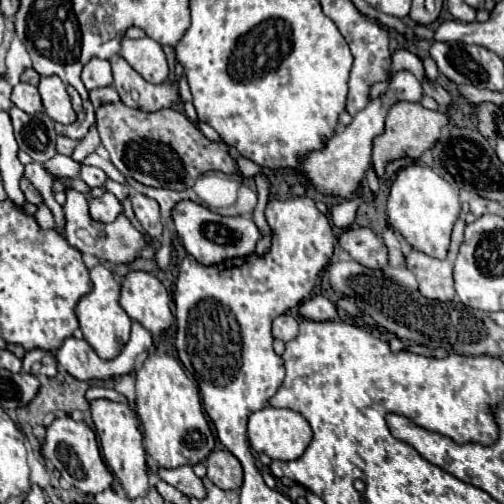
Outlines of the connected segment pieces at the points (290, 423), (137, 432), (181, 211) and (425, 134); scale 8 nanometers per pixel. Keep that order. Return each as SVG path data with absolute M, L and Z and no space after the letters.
M267 405L265 409L259 409L249 415L247 437L249 437L251 447L257 453L265 453L267 457L279 459L279 461L293 461L293 459L299 459L303 455L303 451L307 449L307 445L311 441L311 427L299 413L295 413L291 409L275 409L275 407Z
M109 399L91 401L93 425L101 441L101 453L109 469L119 479L125 495L129 499L145 497L149 491L149 477L147 477L147 463L145 463L145 449L143 449L143 433L141 423L137 421L135 411L127 403L115 403Z
M181 201L173 209L173 223L177 227L179 237L183 239L185 249L201 263L201 265L215 265L225 259L235 257L247 257L255 251L257 241L261 239L261 231L249 217L223 217L207 207L193 203L193 201Z
M399 101L389 109L387 121L385 121L385 133L375 137L373 141L373 169L377 177L381 179L385 173L385 167L389 161L401 159L401 157L411 157L419 159L421 153L431 149L435 141L439 139L439 133L445 125L449 124L449 116L441 111L429 111L421 103L409 103L409 101Z

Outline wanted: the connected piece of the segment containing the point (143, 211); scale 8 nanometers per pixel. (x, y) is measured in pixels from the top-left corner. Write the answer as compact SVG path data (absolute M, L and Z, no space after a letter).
M135 193L131 197L133 201L133 209L135 209L135 215L137 219L141 221L145 233L149 237L161 237L161 231L163 231L163 223L161 223L161 213L159 213L159 203L151 197L145 197L141 193Z

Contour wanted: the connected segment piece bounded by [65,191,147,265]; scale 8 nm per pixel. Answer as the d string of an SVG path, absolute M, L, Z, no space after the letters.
M67 191L65 239L69 241L69 245L79 249L81 253L89 253L89 255L95 255L99 259L107 259L113 265L123 265L123 263L131 265L135 259L139 259L143 255L143 249L147 247L145 235L139 233L123 213L113 223L109 223L109 225L107 223L97 223L97 221L87 219L87 217L89 217L89 209L87 209L85 195L77 193L77 191Z

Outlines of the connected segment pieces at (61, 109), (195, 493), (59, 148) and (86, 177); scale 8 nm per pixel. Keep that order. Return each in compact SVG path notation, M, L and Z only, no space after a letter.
M43 77L39 83L39 93L43 101L43 111L63 125L75 123L77 113L71 107L71 99L67 95L65 83L59 77Z
M181 465L181 467L175 467L175 469L165 469L165 467L157 467L155 469L157 477L163 479L165 483L173 485L175 489L179 489L181 493L185 495L191 495L191 497L205 497L205 489L203 489L203 483L201 479L193 473L191 465Z
M58 135L56 139L56 151L61 155L71 155L75 149L75 141L63 135Z
M81 165L81 175L79 177L89 187L103 187L103 183L107 181L107 175L99 167L91 167L91 165Z

